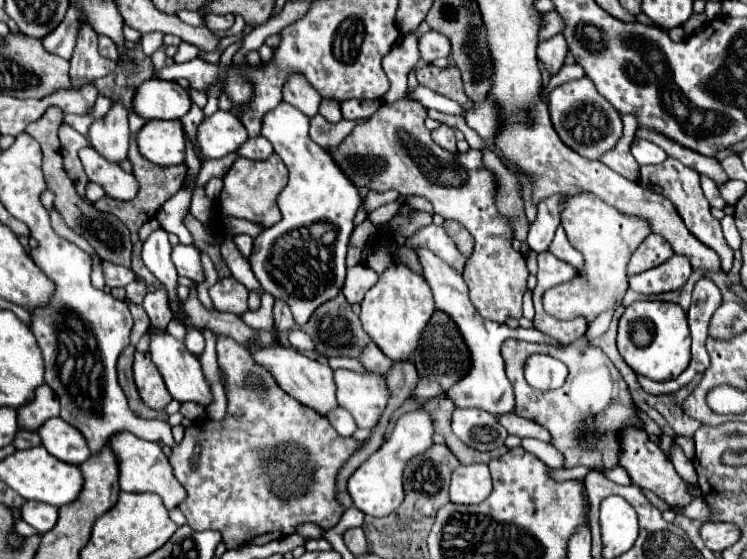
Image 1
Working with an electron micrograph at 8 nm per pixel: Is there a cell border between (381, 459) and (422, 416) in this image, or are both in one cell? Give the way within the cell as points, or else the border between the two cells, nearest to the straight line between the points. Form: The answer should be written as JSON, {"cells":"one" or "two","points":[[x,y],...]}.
{"cells":"one","points":[[401,437]]}

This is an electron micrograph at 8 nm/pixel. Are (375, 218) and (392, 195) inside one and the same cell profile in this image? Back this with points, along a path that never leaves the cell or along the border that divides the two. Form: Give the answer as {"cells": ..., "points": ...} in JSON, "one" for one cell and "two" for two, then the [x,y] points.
{"cells":"two","points":[[368,215],[375,211],[375,209],[379,209],[379,207],[383,207],[383,205],[398,199]]}

